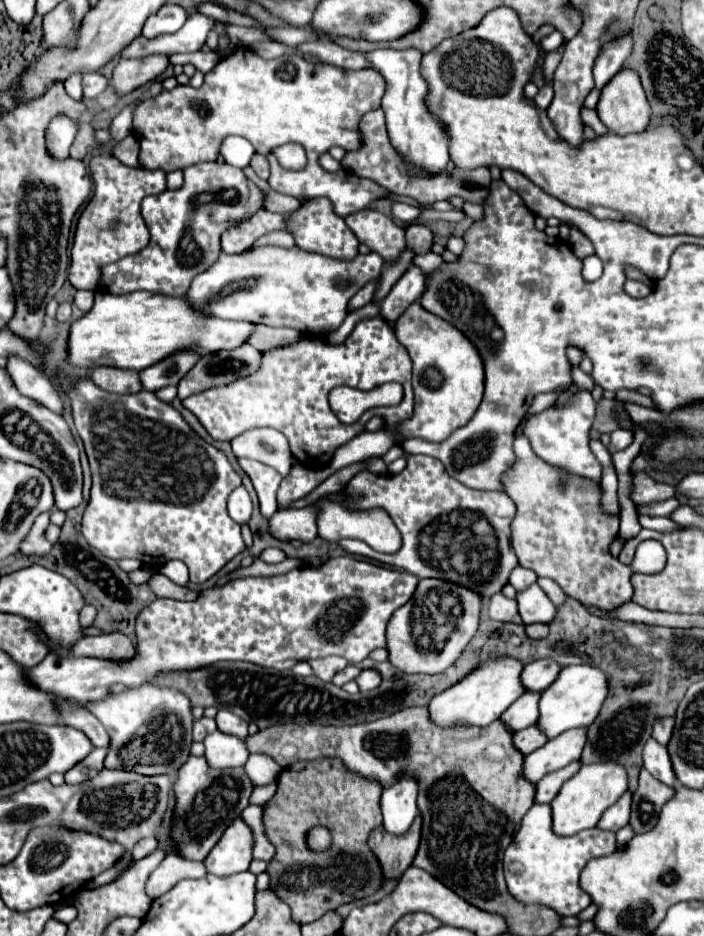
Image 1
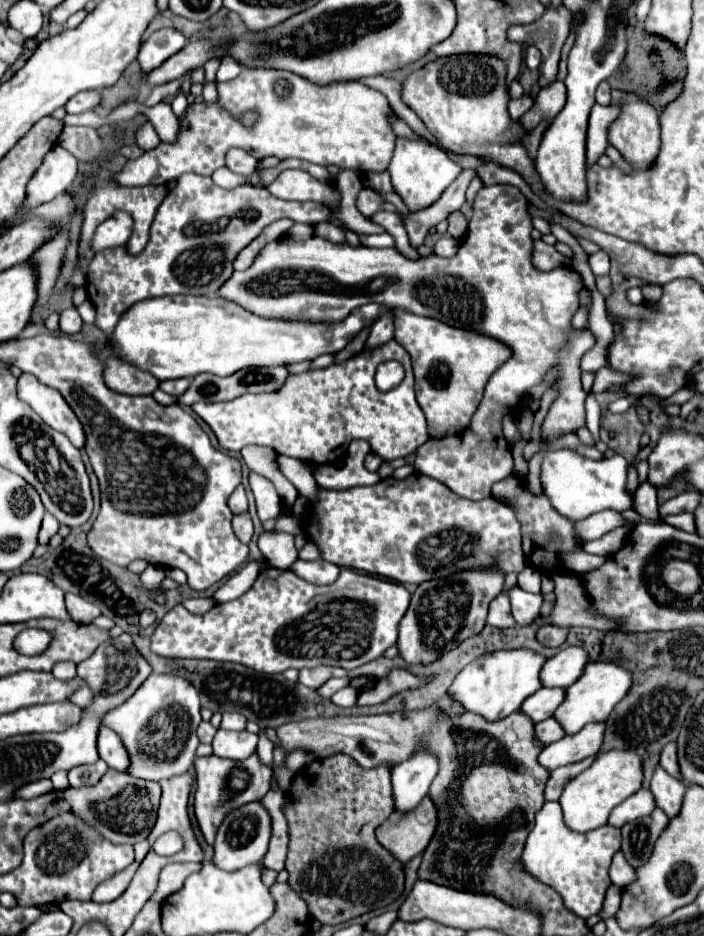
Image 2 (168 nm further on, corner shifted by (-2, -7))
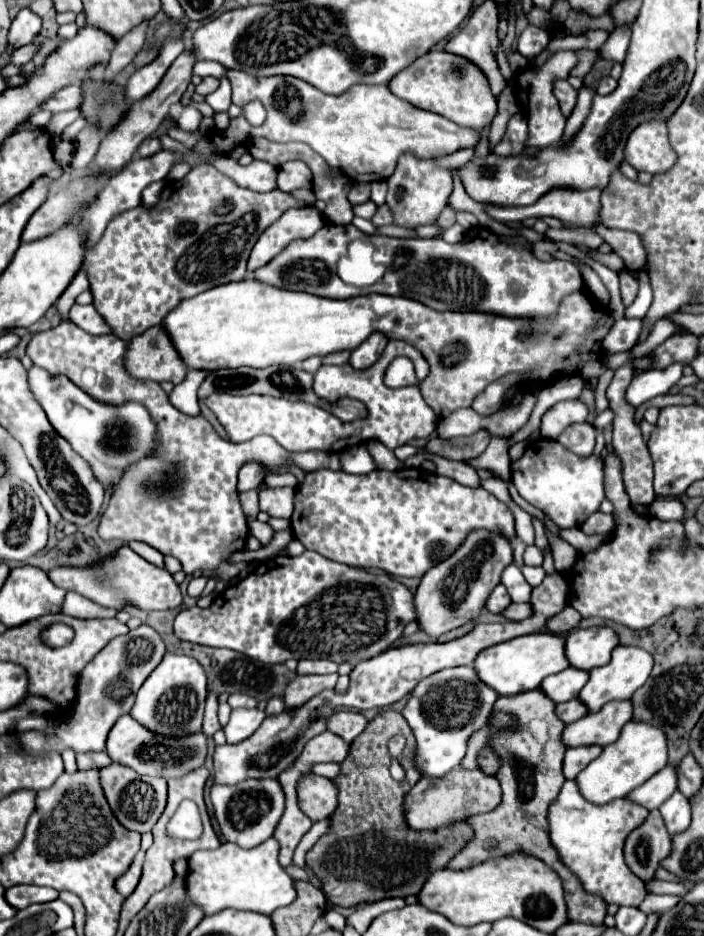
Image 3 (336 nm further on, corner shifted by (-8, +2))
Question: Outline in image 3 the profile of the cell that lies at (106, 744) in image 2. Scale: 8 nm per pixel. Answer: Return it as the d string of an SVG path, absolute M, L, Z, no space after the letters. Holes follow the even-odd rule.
M125 714L115 722L115 726L109 732L107 754L111 756L113 762L129 766L139 774L161 776L161 778L179 778L179 776L185 776L187 772L203 766L205 756L207 756L207 738L203 738L201 732L195 736L185 736L183 740L155 736L153 732L147 732L147 728L143 728L139 722L135 722L131 716Z

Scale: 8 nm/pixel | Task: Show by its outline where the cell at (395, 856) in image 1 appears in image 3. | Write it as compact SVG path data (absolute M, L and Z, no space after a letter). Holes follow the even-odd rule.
M459 768L447 772L447 776L441 776L439 780L427 780L421 778L411 792L405 796L405 822L411 830L439 830L449 828L451 824L465 820L473 814L489 812L501 802L501 788L499 782L493 780L493 776L483 774L481 770L475 772L463 772Z

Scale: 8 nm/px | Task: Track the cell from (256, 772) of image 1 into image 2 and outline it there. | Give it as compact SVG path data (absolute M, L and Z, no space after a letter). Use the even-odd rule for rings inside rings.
M265 729L259 731L259 745L257 745L257 753L259 753L259 759L267 765L273 765L273 743L267 739L265 735Z

